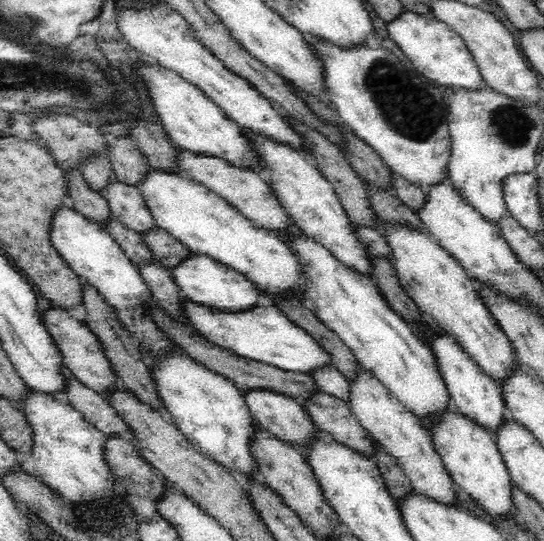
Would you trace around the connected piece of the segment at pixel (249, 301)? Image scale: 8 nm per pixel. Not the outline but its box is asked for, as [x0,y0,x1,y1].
[170,253,260,313]

